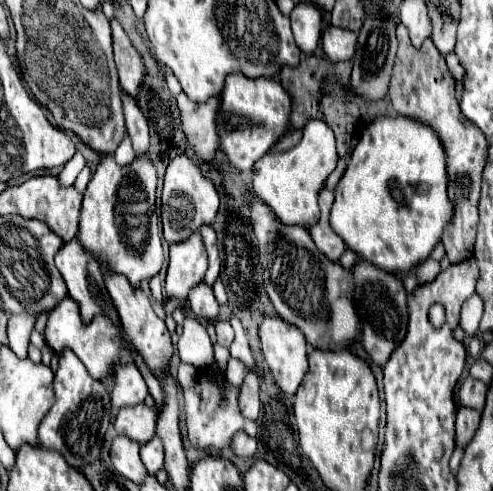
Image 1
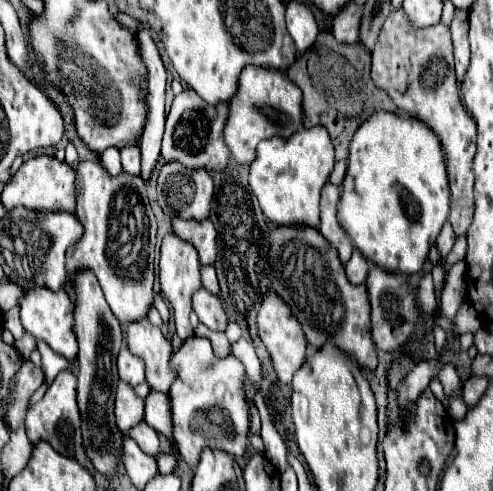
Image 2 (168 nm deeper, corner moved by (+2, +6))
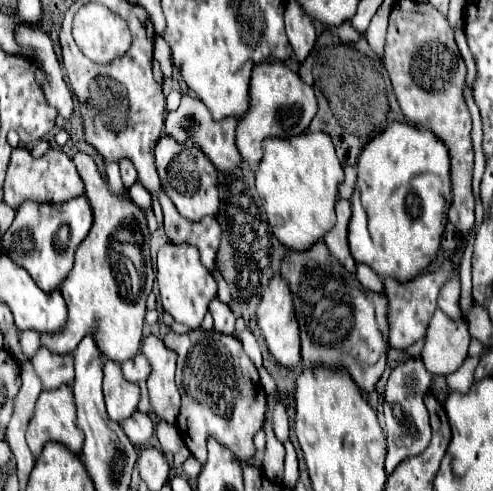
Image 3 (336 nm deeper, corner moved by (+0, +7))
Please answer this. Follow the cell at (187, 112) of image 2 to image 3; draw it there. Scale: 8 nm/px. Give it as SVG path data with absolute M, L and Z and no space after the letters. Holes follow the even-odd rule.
M187 94L181 98L179 108L175 112L169 112L167 120L165 120L167 136L175 138L179 144L183 144L185 140L193 140L193 144L213 162L213 166L217 170L231 170L231 168L237 168L241 162L241 154L235 146L235 128L237 128L237 118L227 116L227 118L215 122L211 118L207 106L199 98L193 98Z

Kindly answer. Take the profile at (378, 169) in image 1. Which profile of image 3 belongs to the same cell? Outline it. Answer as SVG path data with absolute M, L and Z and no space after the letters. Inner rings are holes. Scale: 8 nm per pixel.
M393 122L379 136L371 138L359 152L357 184L351 196L351 222L349 222L349 248L357 264L367 264L381 278L411 280L429 266L441 242L447 222L447 208L451 204L449 180L449 154L447 146L423 128L407 122Z

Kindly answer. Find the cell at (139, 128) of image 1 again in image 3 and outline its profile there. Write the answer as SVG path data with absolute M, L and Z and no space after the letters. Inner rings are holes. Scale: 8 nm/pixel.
M119 160L119 166L121 166L121 178L123 178L123 184L125 186L131 186L135 180L137 180L137 170L135 166L131 164L131 160Z

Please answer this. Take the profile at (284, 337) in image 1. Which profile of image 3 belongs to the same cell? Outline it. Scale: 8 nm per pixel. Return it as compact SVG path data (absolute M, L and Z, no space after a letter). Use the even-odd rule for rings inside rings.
M279 274L273 276L273 280L263 292L261 304L257 308L257 326L267 340L269 352L281 366L293 368L301 362L301 340L299 340L299 324L295 320L295 306L293 306L293 298L287 288L287 282Z

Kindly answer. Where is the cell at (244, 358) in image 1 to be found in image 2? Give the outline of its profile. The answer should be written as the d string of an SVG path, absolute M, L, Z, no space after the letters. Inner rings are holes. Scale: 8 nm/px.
M255 389L255 392L253 402L259 410L261 417L261 437L265 445L265 456L279 472L283 472L289 467L289 462L287 461L287 447L274 426L271 419L272 416L265 404L261 390Z

